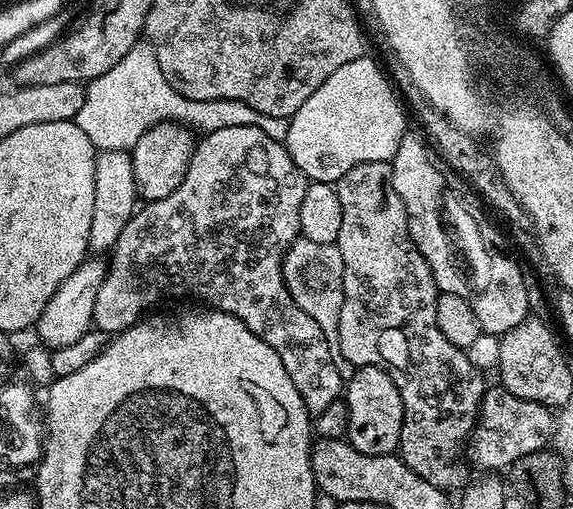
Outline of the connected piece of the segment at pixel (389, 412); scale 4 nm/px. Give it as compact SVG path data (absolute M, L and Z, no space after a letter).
M358 367L343 387L345 431L347 441L359 453L391 455L401 446L403 429L403 397L395 389L395 381L382 367Z

